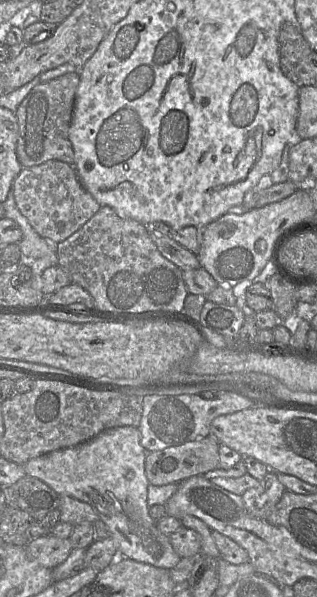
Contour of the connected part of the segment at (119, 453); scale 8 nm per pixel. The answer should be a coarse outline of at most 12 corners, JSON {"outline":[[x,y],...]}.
{"outline":[[133,426],[24,464],[88,503],[129,559],[181,557],[147,503],[147,451]]}

